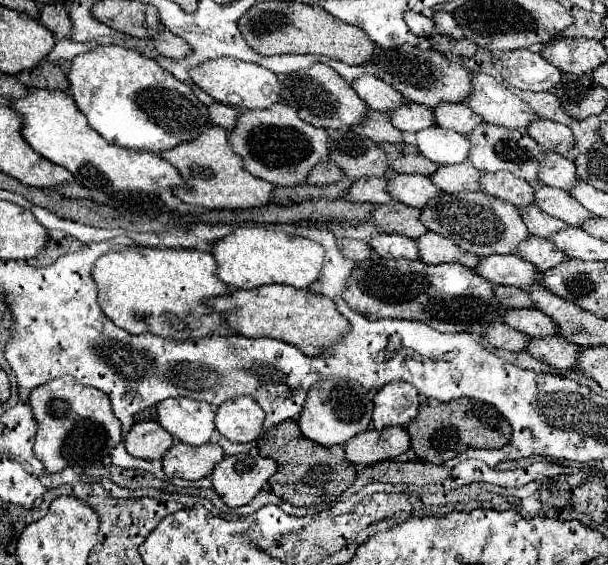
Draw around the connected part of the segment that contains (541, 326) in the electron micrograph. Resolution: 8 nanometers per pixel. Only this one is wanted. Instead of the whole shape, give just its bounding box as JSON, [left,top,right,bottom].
[503,308,555,338]

